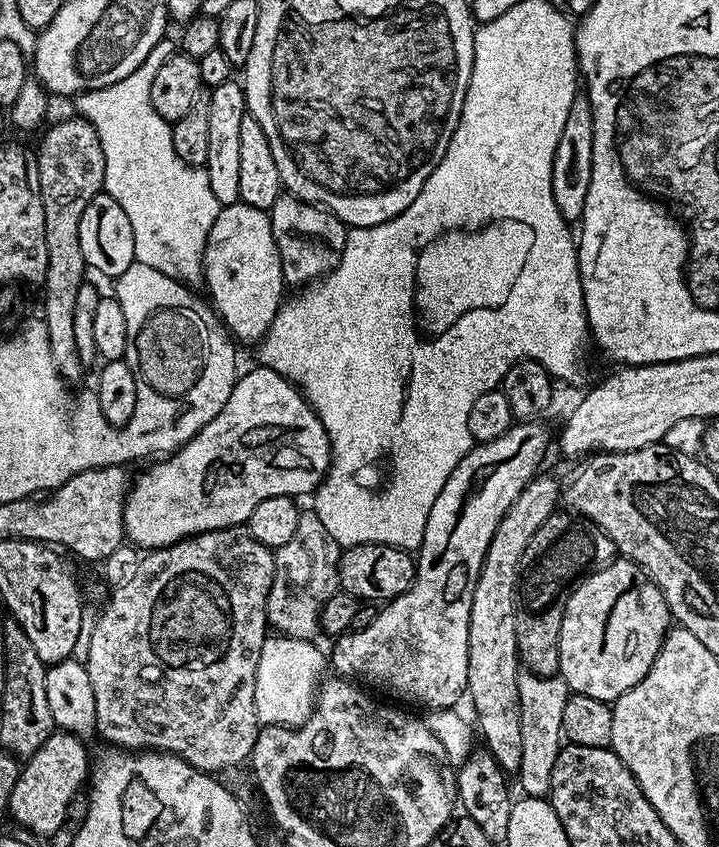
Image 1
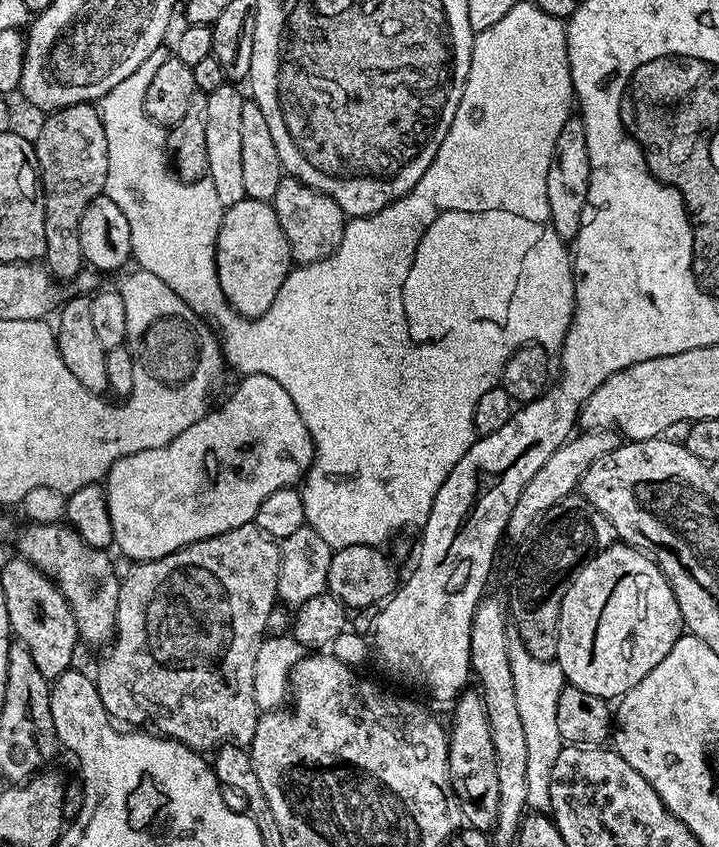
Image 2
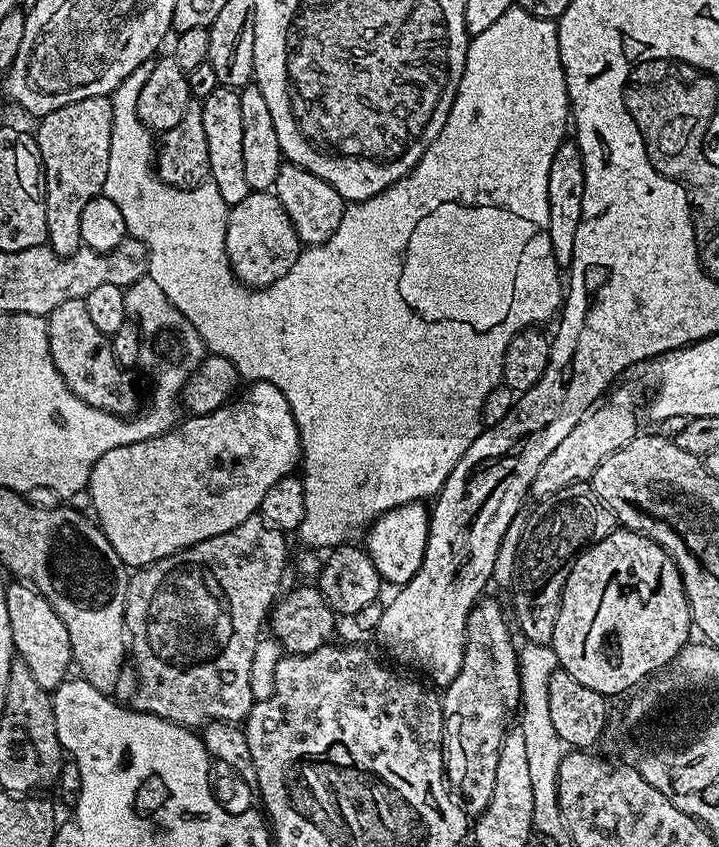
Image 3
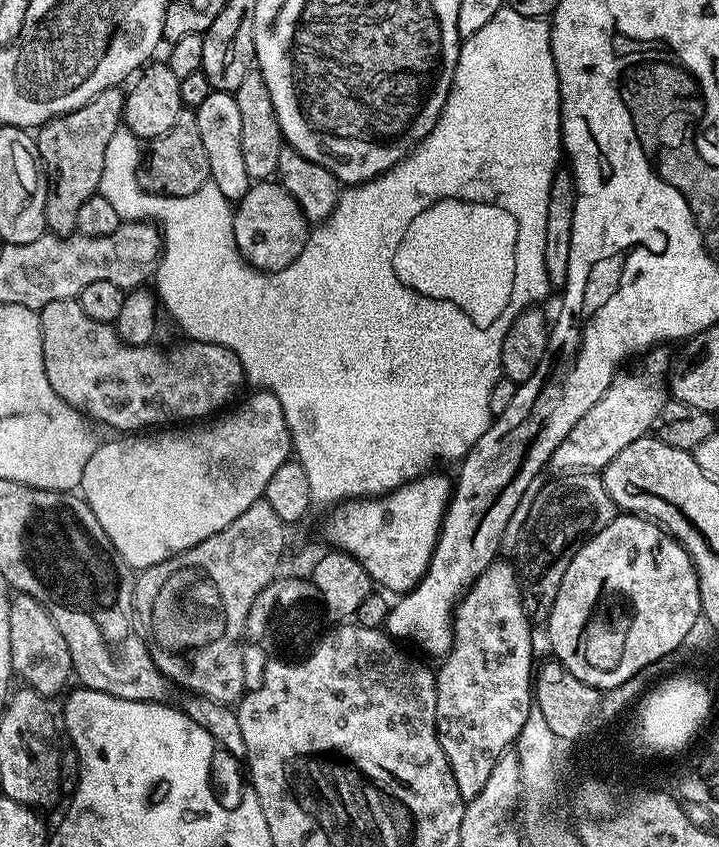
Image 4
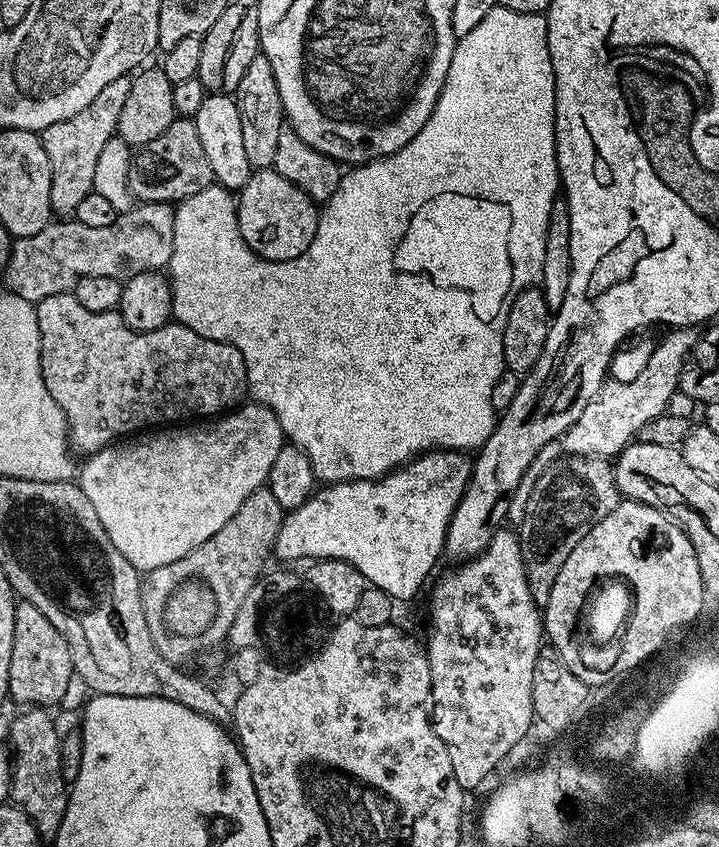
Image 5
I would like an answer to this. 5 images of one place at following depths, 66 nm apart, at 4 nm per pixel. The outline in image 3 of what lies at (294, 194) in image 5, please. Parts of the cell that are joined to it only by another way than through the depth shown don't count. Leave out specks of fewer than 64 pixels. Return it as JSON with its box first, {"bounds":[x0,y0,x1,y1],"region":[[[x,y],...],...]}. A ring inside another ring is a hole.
{"bounds":[226,191,302,288],"region":[[[249,191],[242,202],[231,205],[226,226],[226,254],[233,274],[250,288],[266,288],[294,266],[302,245],[282,202],[271,191]]]}

